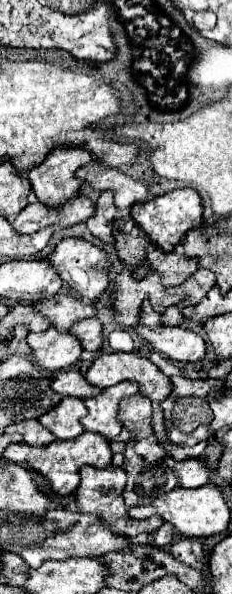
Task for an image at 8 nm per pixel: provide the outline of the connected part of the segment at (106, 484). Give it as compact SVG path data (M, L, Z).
M82 466L80 478L82 480L80 480L80 486L76 490L78 510L80 512L92 512L92 514L96 514L110 528L110 532L134 538L134 536L138 536L142 532L154 532L154 530L158 530L164 524L162 518L158 518L158 516L152 516L148 520L134 520L134 518L128 516L128 508L126 508L126 504L122 500L122 490L126 486L126 470L114 468L114 466L108 466L108 468Z

